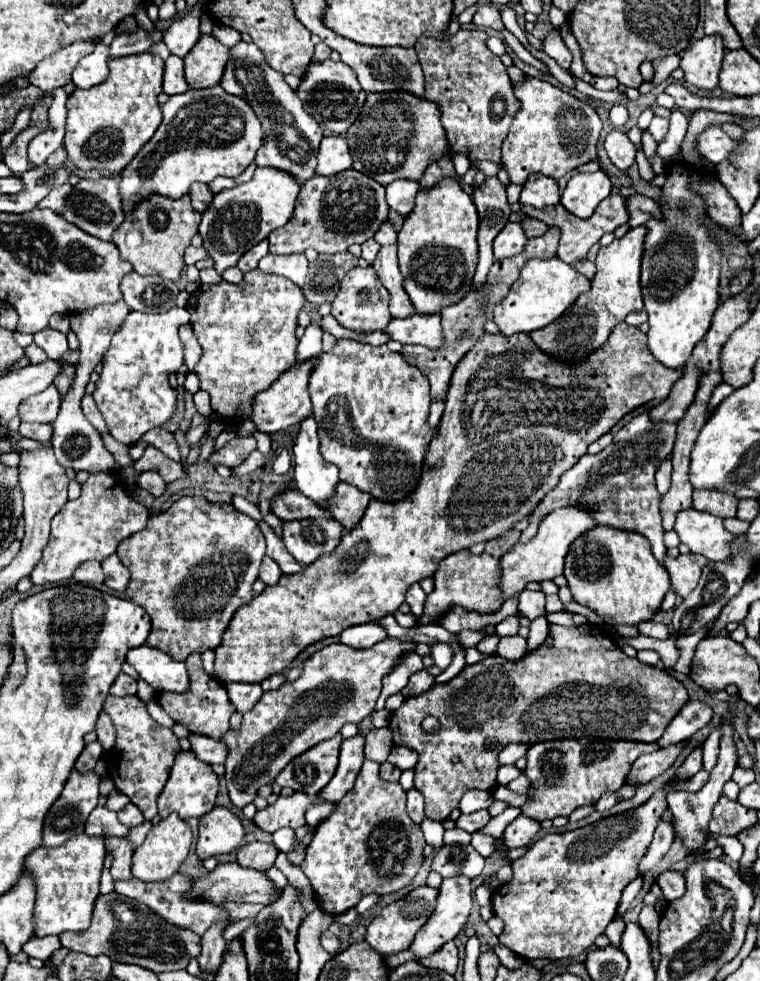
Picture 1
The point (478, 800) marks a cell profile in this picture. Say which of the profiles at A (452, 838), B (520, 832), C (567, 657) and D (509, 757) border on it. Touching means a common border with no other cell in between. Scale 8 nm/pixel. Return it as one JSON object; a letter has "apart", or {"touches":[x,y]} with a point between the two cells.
{"A":"apart","B":"apart","C":{"touches":[471,789]},"D":"apart"}

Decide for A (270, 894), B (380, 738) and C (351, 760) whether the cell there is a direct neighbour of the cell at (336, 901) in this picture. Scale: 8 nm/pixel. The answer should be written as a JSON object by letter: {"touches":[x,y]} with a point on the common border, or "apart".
{"A":"apart","B":{"touches":[373,761]},"C":{"touches":[354,781]}}

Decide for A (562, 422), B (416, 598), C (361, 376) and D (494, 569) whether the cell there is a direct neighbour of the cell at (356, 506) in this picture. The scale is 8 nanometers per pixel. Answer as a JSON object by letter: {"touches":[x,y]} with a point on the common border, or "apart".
{"A":{"touches":[360,518]},"B":"apart","C":{"touches":[357,487]},"D":"apart"}

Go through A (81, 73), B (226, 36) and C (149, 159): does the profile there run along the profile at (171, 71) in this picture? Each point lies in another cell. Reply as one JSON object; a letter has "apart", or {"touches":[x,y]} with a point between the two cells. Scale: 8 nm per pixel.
{"A":"apart","B":"apart","C":{"touches":[179,93]}}

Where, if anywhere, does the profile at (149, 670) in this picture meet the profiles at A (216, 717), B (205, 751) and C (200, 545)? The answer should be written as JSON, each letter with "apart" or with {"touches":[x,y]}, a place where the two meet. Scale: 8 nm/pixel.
{"A":{"touches":[179,692]},"B":"apart","C":{"touches":[164,653]}}

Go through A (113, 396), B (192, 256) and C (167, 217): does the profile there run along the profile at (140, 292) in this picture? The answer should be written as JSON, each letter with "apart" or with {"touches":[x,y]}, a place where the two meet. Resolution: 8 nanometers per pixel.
{"A":{"touches":[153,312]},"B":"apart","C":{"touches":[154,275]}}

